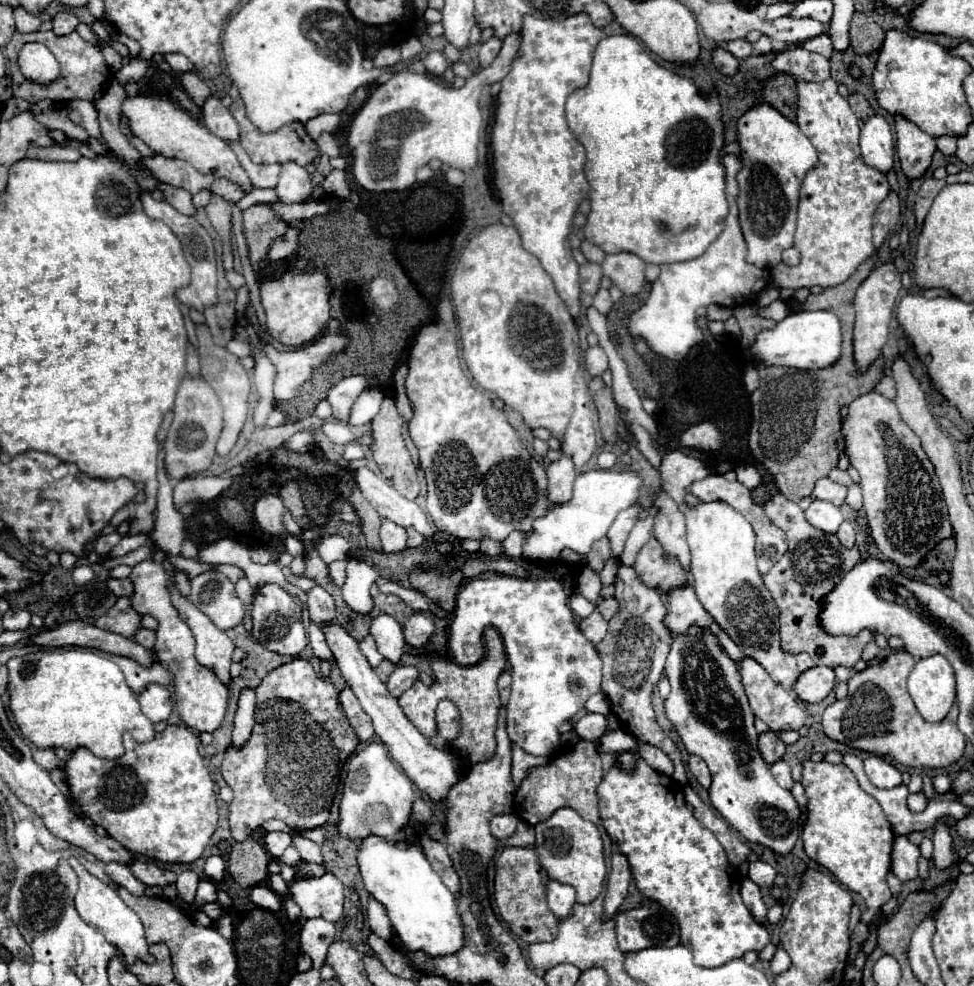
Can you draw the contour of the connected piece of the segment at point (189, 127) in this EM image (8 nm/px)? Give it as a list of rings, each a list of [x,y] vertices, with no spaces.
[[[127,97],[123,103],[123,113],[129,117],[129,127],[133,133],[143,139],[153,153],[161,153],[165,157],[175,157],[191,163],[199,173],[213,175],[213,177],[225,177],[233,183],[237,183],[245,193],[253,189],[253,183],[249,181],[245,169],[237,161],[235,153],[229,149],[229,145],[219,139],[217,135],[209,133],[197,119],[193,119],[189,113],[173,105],[169,99],[161,97]]]

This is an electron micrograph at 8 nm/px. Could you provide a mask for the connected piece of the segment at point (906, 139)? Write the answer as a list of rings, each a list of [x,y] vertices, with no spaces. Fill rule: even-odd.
[[[895,115],[895,135],[897,135],[897,155],[901,167],[909,179],[921,177],[931,165],[935,151],[935,137],[921,131],[915,123],[903,115]]]

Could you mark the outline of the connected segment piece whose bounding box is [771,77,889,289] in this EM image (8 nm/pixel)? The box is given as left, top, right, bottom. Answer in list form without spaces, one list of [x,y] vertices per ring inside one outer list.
[[[829,77],[819,83],[801,81],[797,85],[797,93],[799,93],[797,125],[817,149],[819,163],[815,169],[807,173],[801,185],[797,231],[795,231],[795,247],[801,251],[801,263],[793,267],[785,264],[777,265],[771,270],[771,283],[775,287],[791,287],[791,289],[813,287],[813,285],[825,289],[845,283],[849,275],[853,275],[855,269],[875,253],[875,247],[871,243],[871,223],[879,203],[889,195],[889,183],[881,171],[863,163],[859,153],[859,119],[851,111],[847,99],[839,95],[835,79]]]

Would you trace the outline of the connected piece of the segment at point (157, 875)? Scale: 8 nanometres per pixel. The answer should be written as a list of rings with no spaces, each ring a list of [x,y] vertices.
[[[133,859],[133,861],[129,863],[129,869],[131,869],[133,875],[135,875],[141,883],[145,883],[147,887],[153,887],[153,885],[165,887],[165,885],[175,883],[175,879],[177,879],[177,875],[175,875],[173,871],[161,869],[161,867],[157,867],[155,863],[139,861],[139,859]]]

